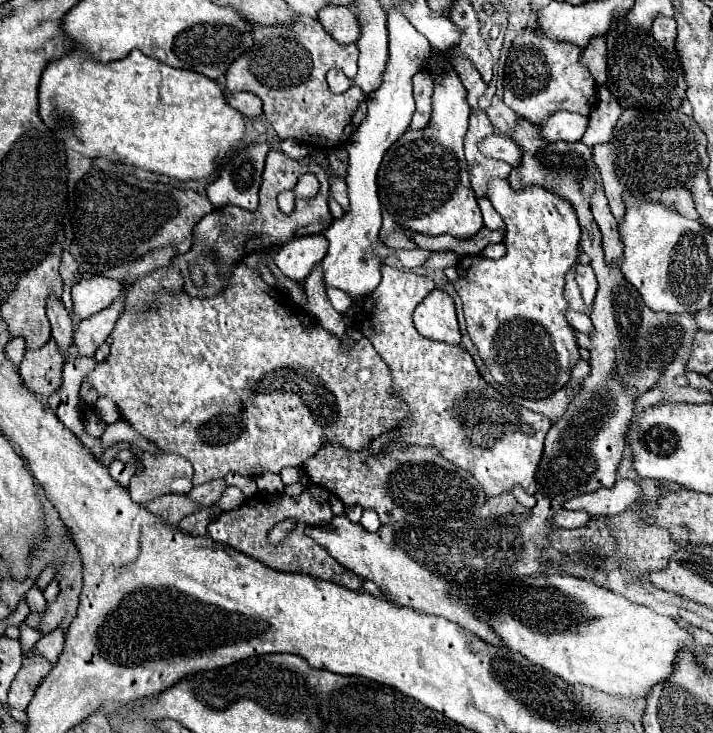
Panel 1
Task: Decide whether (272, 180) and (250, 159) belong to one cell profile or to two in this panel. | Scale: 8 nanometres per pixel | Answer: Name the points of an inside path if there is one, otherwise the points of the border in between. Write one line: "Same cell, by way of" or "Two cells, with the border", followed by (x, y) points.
Two cells, with the border (214, 208), (222, 209), (223, 207), (234, 205), (247, 211), (255, 211), (259, 204), (258, 194), (262, 183), (265, 159), (273, 146)

